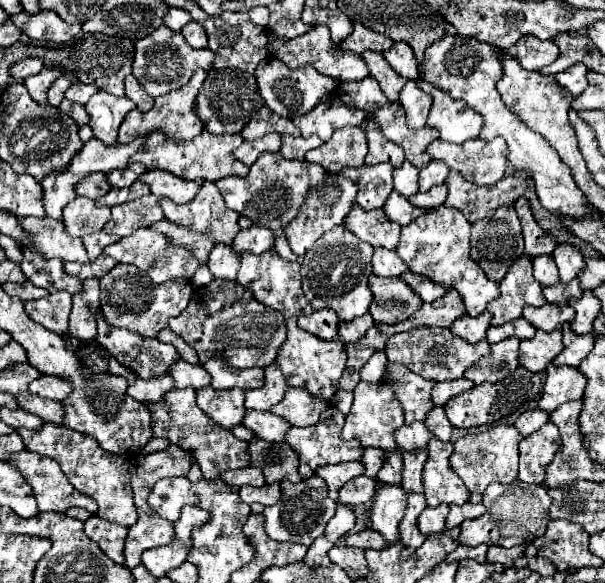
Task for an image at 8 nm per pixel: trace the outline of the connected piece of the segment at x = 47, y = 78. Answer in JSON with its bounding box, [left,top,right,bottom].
[25,67,63,105]

